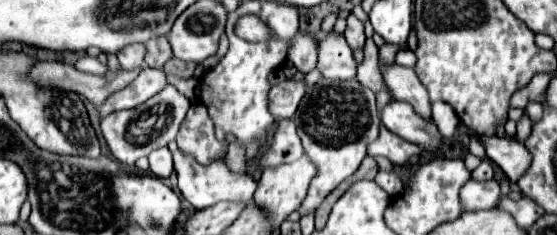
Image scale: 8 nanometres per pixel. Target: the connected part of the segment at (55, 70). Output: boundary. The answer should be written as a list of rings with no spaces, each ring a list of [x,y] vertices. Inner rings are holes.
[[[40,62],[40,66],[32,68],[30,78],[38,80],[42,86],[56,86],[62,90],[76,92],[86,100],[90,100],[94,106],[98,106],[108,94],[128,86],[130,80],[134,80],[140,70],[142,68],[134,68],[134,70],[108,68],[104,76],[96,76],[96,74],[80,72],[64,62]]]

